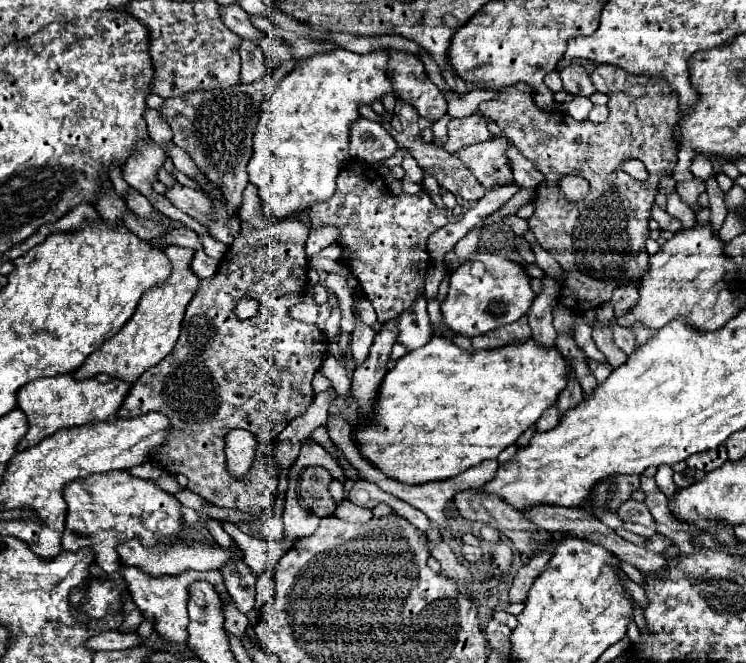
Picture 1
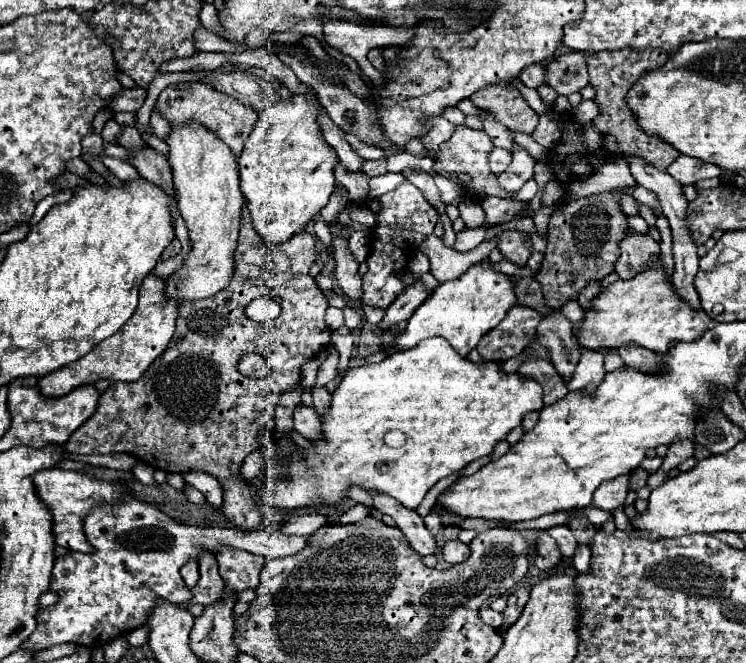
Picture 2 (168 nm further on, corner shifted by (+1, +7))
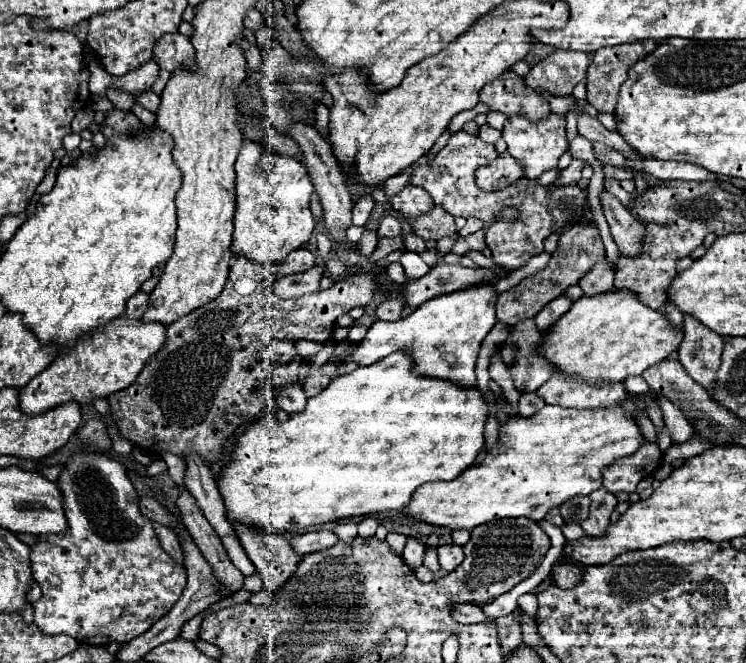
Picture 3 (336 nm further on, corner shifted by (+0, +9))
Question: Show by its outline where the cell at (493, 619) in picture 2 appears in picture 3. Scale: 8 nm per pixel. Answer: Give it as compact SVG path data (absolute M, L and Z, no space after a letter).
M458 603L452 609L452 617L458 623L484 623L486 615L482 613L482 609L474 603Z

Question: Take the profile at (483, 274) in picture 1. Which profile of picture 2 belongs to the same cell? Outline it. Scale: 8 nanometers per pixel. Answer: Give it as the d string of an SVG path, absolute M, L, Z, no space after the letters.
M477 263L469 267L459 279L441 283L437 289L433 289L433 293L425 299L425 303L407 321L405 331L399 333L389 343L389 347L393 351L403 351L403 349L415 347L419 341L427 337L443 337L461 357L467 357L469 351L477 347L479 339L489 329L497 327L499 321L507 315L507 311L515 303L517 299L513 293L511 279L507 275L497 273L487 263Z

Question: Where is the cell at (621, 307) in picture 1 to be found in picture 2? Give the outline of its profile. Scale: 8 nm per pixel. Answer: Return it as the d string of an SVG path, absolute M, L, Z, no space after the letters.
M627 229L627 235L619 241L619 259L615 263L615 273L621 279L631 279L637 273L645 271L653 255L659 253L659 243L649 235L641 235L633 229Z

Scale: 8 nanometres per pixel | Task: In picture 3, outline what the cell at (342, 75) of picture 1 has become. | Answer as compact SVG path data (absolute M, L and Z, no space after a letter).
M244 141L236 159L236 217L232 251L262 265L274 265L312 237L314 217L310 211L310 197L314 187L304 165L294 157L272 155L268 171L262 173L258 163L264 151L266 149L260 141Z

